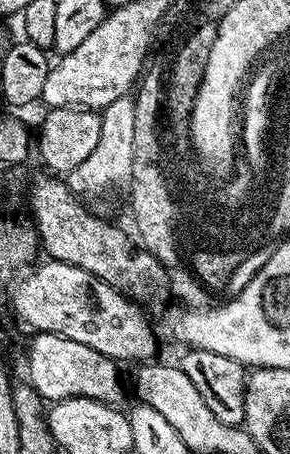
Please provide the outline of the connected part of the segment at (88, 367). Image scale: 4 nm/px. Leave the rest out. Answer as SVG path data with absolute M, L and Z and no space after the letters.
M46 331L36 332L32 337L34 339L29 343L29 352L25 355L24 378L42 399L54 404L71 397L91 397L100 403L120 404L121 375L117 372L118 360L109 359L103 353L95 353L91 345L71 341L71 337Z

